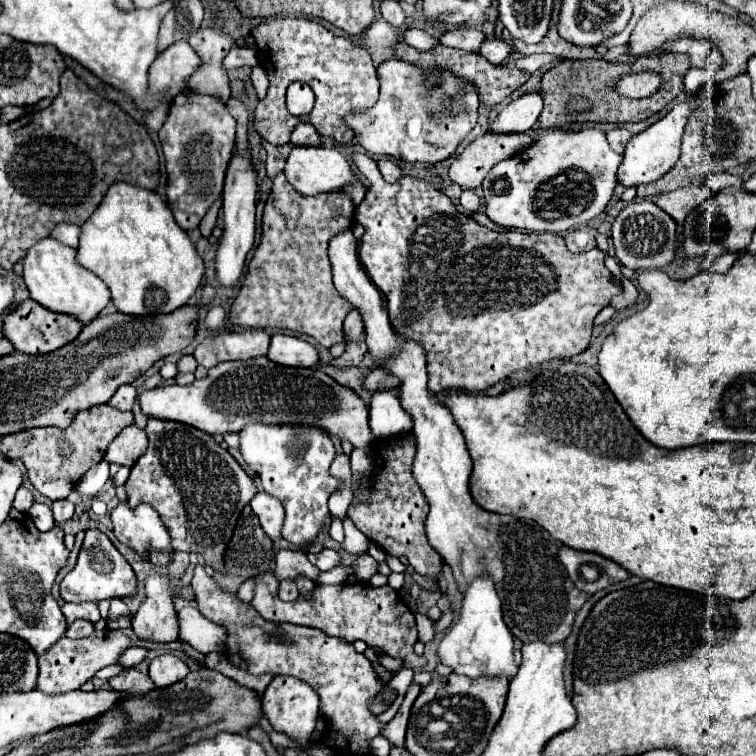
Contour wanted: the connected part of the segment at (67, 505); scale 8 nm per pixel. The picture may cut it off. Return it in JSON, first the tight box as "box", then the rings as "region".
{"box":[52,500,74,524],"region":[[[56,500],[56,502],[52,502],[52,512],[54,512],[56,524],[64,524],[72,518],[74,504],[70,500]]]}

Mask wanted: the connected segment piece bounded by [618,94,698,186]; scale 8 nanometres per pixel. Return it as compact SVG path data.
M686 94L686 98L682 102L678 102L664 118L660 118L658 122L654 122L652 126L648 126L644 132L636 134L630 138L626 150L624 150L624 160L618 168L618 180L624 186L638 186L638 184L648 184L658 180L662 174L666 174L674 162L680 156L680 140L682 140L682 132L684 126L690 118L690 114L698 108L698 98L696 94Z

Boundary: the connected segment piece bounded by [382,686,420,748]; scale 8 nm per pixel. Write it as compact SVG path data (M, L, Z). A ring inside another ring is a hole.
M410 686L406 696L404 696L404 702L400 706L400 710L396 712L396 716L386 724L386 730L382 730L382 736L392 744L392 746L398 746L398 748L404 748L406 744L406 726L408 726L408 718L410 718L410 708L414 704L414 700L418 698L420 690L418 686Z

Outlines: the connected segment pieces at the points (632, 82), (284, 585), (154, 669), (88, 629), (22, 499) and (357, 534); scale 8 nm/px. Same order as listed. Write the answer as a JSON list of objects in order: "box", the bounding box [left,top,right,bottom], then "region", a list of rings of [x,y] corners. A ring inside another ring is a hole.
[{"box":[618,72,661,98],"region":[[[639,72],[627,74],[618,80],[618,92],[622,96],[630,96],[630,98],[642,98],[642,96],[650,96],[658,90],[661,84],[661,78],[653,72]]]},{"box":[278,580,300,602],"region":[[[282,580],[280,588],[278,588],[278,598],[284,602],[294,602],[296,598],[300,598],[296,582],[294,580]]]},{"box":[150,654,188,688],"region":[[[162,654],[158,658],[154,658],[150,662],[150,678],[152,682],[162,688],[162,686],[170,686],[182,678],[186,678],[188,674],[188,666],[184,664],[184,660],[172,656],[172,654]]]},{"box":[66,620,94,638],"region":[[[76,620],[68,626],[66,630],[66,636],[68,638],[84,638],[84,636],[90,636],[94,632],[94,626],[92,622],[86,622],[86,620]]]},{"box":[14,486,34,512],"region":[[[22,486],[22,488],[16,492],[14,508],[16,508],[16,510],[20,510],[20,512],[28,512],[32,504],[34,504],[34,496],[32,496],[32,492],[30,492],[28,488],[24,488],[24,486]]]},{"box":[342,516,370,554],"region":[[[344,516],[342,524],[344,524],[344,532],[346,532],[346,538],[344,538],[342,546],[352,554],[366,552],[368,544],[370,544],[366,534],[362,534],[362,530],[358,530],[358,526],[354,522],[350,522],[350,516]]]}]

